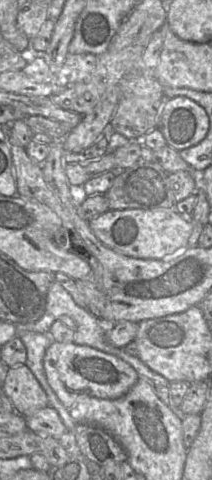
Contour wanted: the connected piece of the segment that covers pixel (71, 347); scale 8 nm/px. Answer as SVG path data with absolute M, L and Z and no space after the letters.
M53 341L46 350L43 366L47 382L66 408L71 408L79 394L114 400L125 395L139 380L138 372L116 355L74 342Z

